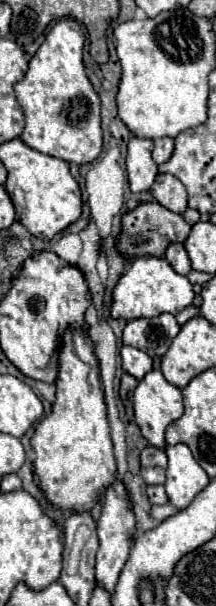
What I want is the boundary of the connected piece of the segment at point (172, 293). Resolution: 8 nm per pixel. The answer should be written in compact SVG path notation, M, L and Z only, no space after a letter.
M141 258L133 260L131 268L119 278L117 286L113 288L111 296L111 318L115 320L135 320L135 318L155 318L163 312L169 314L179 314L183 308L193 304L193 288L191 282L173 272L169 262L165 258Z

